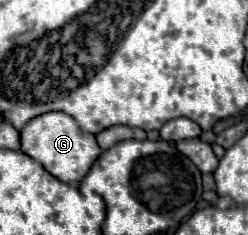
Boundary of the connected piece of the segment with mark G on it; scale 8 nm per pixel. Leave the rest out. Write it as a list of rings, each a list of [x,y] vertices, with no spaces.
[[[44,113],[30,119],[20,131],[20,143],[22,151],[26,155],[32,155],[32,159],[36,159],[38,163],[42,163],[42,167],[48,173],[72,185],[76,185],[88,173],[88,167],[92,167],[92,163],[102,153],[96,143],[96,137],[92,133],[82,131],[78,123],[66,113]]]

